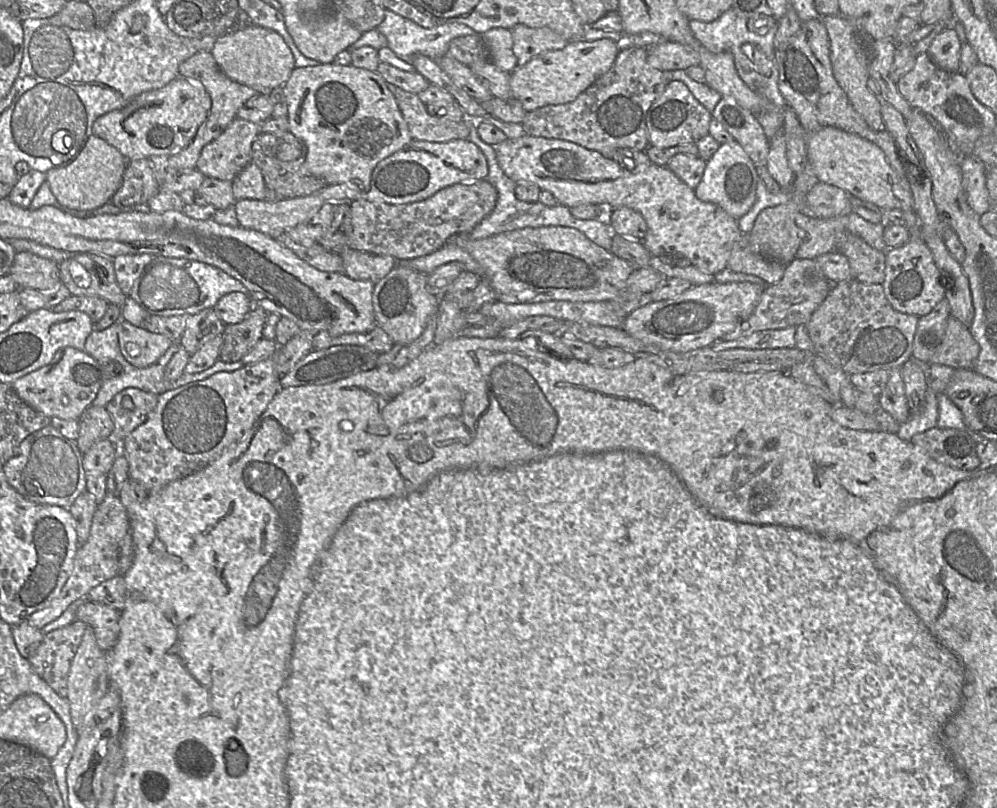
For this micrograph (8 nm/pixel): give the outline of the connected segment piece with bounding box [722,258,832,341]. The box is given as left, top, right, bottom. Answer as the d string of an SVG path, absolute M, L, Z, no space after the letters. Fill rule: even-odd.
M794 258L786 265L781 280L765 287L753 312L735 329L724 335L722 340L735 340L761 330L805 325L824 301L831 287L832 284L814 259Z

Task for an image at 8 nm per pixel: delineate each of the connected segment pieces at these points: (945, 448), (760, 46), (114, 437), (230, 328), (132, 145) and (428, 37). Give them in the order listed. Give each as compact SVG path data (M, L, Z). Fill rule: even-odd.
M935 427L915 434L910 442L936 462L954 469L972 471L981 463L977 443L965 431Z
M730 8L712 22L690 20L689 26L694 36L709 51L730 52L733 55L741 79L752 90L765 96L776 107L784 107L785 99L778 86L779 71L774 43L776 27L770 29L765 35L759 35L748 28L747 19Z
M127 388L116 394L106 404L105 409L111 415L114 423L114 430L108 439L115 442L115 444L119 444L120 452L123 439L147 420L149 413L155 409L157 401L158 395L154 393L145 392L137 388Z
M253 307L243 321L226 325L219 360L227 363L240 361L263 338L267 318L266 311Z
M179 75L163 87L143 92L124 107L98 117L92 135L115 147L127 160L170 156L190 144L211 104L210 95L199 81Z
M388 9L376 30L387 38L387 47L410 63L412 56L417 53L438 61L447 52L452 39L476 34L472 28L460 23L436 24L432 28L424 28Z

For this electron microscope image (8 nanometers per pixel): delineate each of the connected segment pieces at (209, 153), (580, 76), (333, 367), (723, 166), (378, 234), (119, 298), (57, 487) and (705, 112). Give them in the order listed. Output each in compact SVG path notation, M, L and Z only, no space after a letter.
M235 118L216 139L203 147L195 169L208 178L232 181L252 162L252 144L261 133L260 124Z
M608 38L571 40L562 49L545 51L526 64L517 66L510 76L511 96L521 103L526 112L531 112L547 105L571 102L611 68L618 53L618 43Z
M336 345L322 350L311 350L291 371L280 377L280 388L302 385L322 385L376 367L379 354L358 345Z
M736 140L722 143L714 155L706 161L700 183L694 189L695 195L705 202L721 206L735 219L746 214L756 200L759 176L756 165Z
M486 179L477 182L459 183L445 187L431 197L407 204L356 200L349 203L349 212L343 219L348 248L370 254L388 255L397 261L406 261L426 256L442 248L452 236L469 234L481 221L492 213L498 193Z
M78 253L58 265L59 277L72 295L99 297L121 306L127 295L120 289L112 258Z
M50 425L26 437L19 445L17 454L4 464L3 470L9 484L26 500L36 504L59 506L69 510L75 499L86 491L83 453L77 442L66 438Z
M670 81L664 92L651 105L646 126L650 145L666 148L681 144L696 143L708 135L713 119L711 111L705 108L682 81Z

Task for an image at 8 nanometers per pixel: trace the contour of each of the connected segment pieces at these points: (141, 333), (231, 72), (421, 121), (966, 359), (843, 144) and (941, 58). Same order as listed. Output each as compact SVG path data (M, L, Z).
M123 321L118 326L118 343L124 359L132 366L142 369L156 363L174 342L164 334L152 333L127 321Z
M255 24L218 35L210 53L227 77L253 88L258 94L281 88L296 67L294 56L283 37L274 30Z
M391 84L389 89L396 98L414 140L448 142L469 137L470 129L465 121L433 116L427 112L426 104L420 100L418 94L407 92Z
M950 317L940 350L931 364L973 369L980 347L968 326Z
M824 127L806 139L808 161L819 182L840 188L880 209L914 210L910 189L902 185L884 152L874 143L835 127Z
M951 26L942 30L931 42L927 54L941 69L959 72L962 43Z

